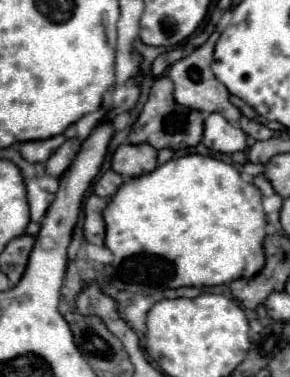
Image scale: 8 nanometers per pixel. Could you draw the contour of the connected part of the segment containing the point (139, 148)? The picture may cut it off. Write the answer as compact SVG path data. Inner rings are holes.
M148 142L144 144L122 144L112 156L112 170L122 176L142 176L158 166L158 150Z

